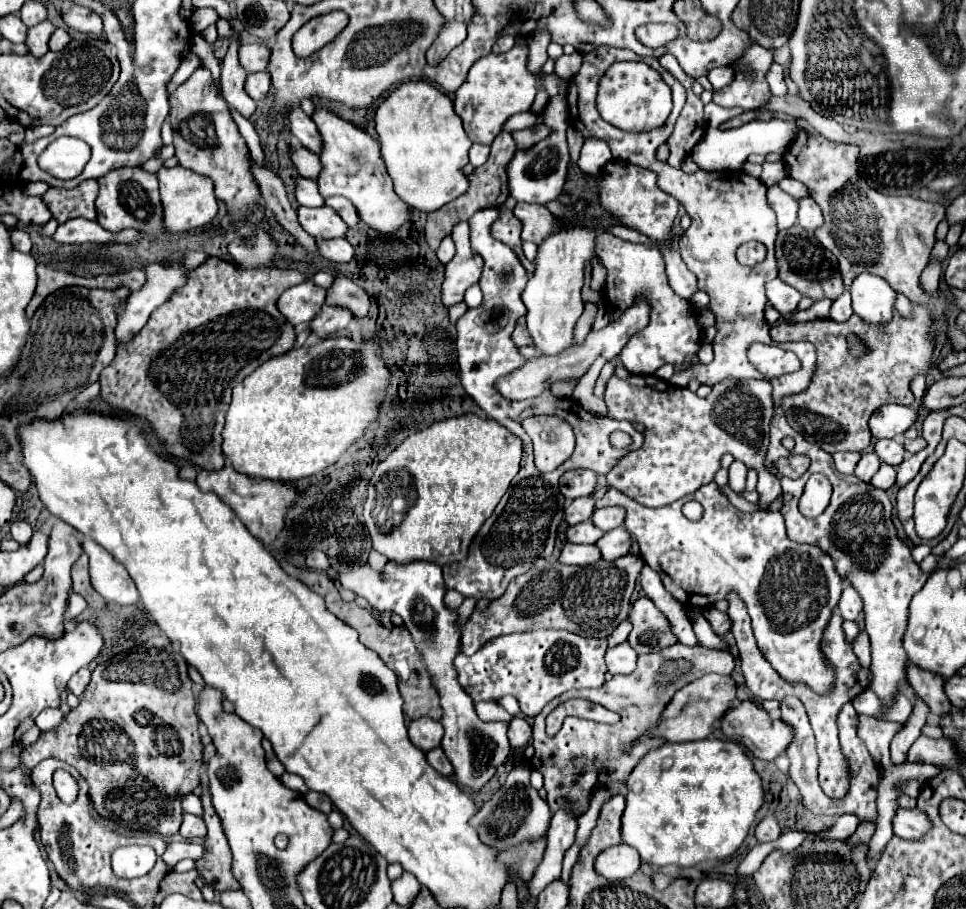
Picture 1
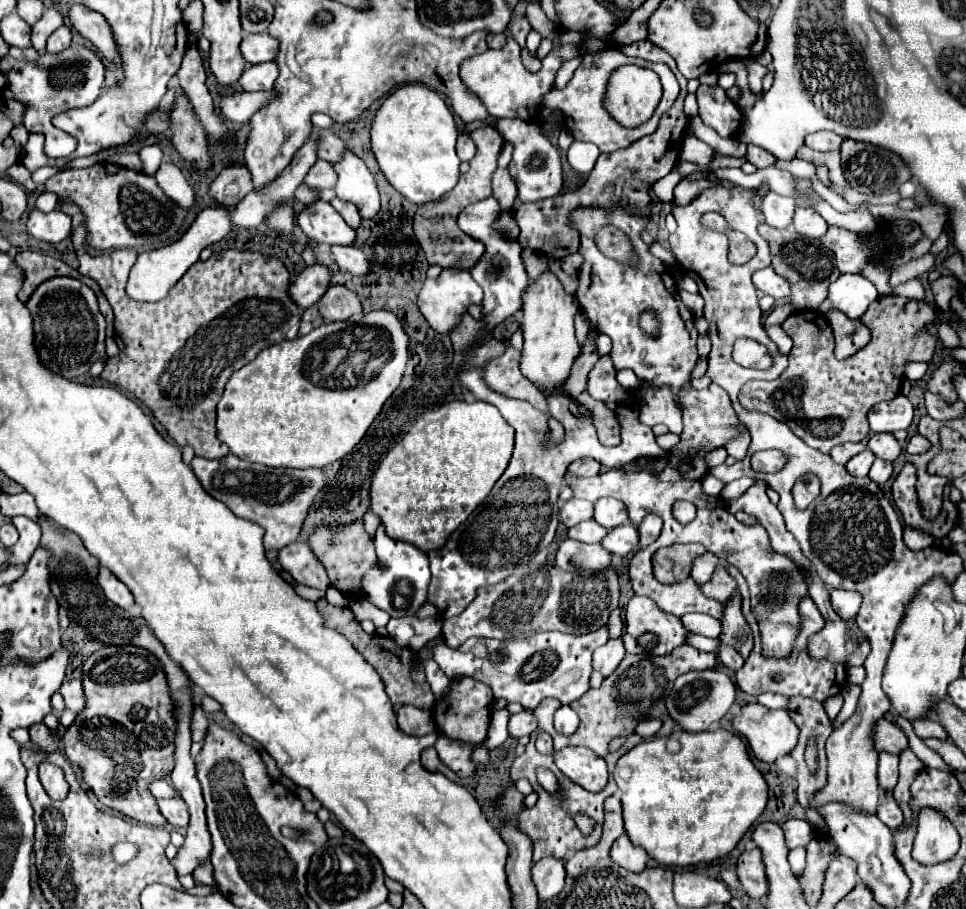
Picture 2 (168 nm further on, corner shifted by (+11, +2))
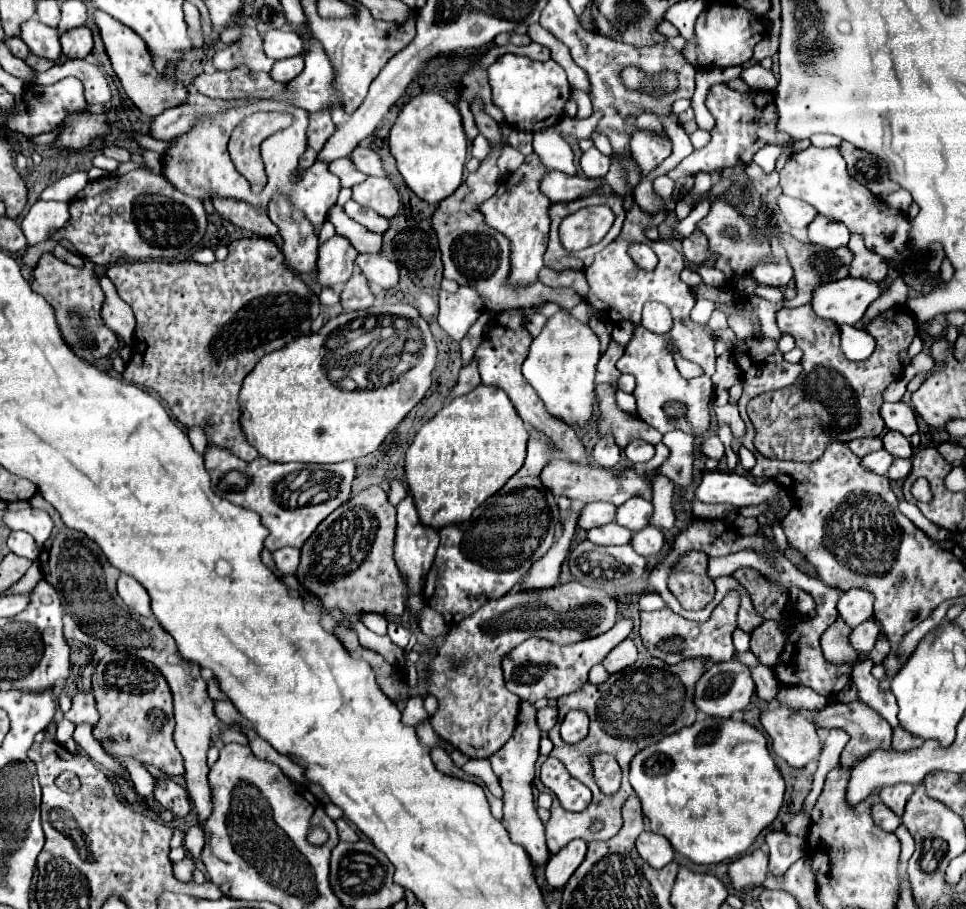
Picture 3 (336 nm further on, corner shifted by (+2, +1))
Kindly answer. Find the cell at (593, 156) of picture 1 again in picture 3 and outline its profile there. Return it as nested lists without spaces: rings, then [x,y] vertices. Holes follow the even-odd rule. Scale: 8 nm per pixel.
[[[597,148],[587,150],[587,152],[583,152],[583,156],[581,156],[581,170],[583,170],[585,176],[589,176],[589,178],[605,176],[607,170],[609,170],[609,156],[601,154]]]

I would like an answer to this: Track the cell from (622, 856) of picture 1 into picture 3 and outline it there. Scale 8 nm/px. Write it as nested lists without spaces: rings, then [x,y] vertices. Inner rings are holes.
[[[643,832],[637,838],[637,850],[641,858],[653,868],[663,868],[675,858],[675,850],[671,844],[667,844],[667,838],[653,832]]]

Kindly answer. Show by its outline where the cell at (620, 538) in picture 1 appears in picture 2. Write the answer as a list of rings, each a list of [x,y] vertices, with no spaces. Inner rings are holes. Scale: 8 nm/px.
[[[632,523],[618,525],[608,531],[608,535],[600,543],[614,557],[626,557],[638,549],[638,529]]]

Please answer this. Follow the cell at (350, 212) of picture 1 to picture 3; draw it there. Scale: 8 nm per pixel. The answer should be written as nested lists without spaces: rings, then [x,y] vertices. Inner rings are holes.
[[[349,200],[349,202],[343,206],[343,210],[347,212],[349,218],[353,218],[353,220],[359,222],[361,226],[365,226],[367,230],[373,230],[373,232],[377,232],[377,234],[383,234],[383,232],[389,228],[389,220],[387,220],[387,218],[375,214],[373,210],[367,210],[367,208],[359,206],[359,204],[353,202],[353,200]]]

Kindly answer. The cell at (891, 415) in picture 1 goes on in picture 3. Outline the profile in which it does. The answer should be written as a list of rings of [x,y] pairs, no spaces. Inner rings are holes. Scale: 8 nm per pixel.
[[[885,402],[883,408],[881,408],[881,418],[885,420],[889,430],[897,430],[897,432],[901,432],[907,438],[917,432],[915,412],[905,402],[895,402],[895,404]]]

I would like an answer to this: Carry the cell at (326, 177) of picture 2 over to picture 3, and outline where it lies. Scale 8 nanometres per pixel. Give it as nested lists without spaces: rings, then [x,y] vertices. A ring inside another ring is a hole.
[[[341,158],[341,160],[331,162],[329,170],[339,176],[343,188],[351,188],[351,186],[355,186],[355,184],[359,184],[359,182],[363,182],[367,178],[363,172],[359,172],[355,168],[355,164],[349,158]]]

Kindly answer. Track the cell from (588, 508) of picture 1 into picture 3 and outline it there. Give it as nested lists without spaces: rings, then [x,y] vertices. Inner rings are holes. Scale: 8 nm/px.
[[[589,502],[581,510],[579,526],[583,530],[591,530],[591,528],[609,524],[615,520],[615,510],[617,510],[617,506],[613,506],[609,502]]]

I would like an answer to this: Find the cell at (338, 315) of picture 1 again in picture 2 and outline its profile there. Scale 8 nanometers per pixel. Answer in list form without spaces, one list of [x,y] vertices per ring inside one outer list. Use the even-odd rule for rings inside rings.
[[[332,285],[316,303],[324,321],[360,321],[362,305],[356,293],[342,285]]]

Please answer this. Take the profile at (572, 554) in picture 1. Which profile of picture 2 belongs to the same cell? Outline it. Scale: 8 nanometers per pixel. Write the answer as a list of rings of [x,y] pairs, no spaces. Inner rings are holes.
[[[566,539],[556,553],[556,565],[566,571],[580,571],[580,569],[602,569],[610,565],[610,553],[602,549],[602,545],[594,543],[580,543],[574,539]]]

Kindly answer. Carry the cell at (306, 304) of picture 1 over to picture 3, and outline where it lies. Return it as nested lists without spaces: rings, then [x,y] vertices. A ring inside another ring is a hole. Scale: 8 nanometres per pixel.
[[[335,234],[327,242],[319,246],[319,260],[317,260],[317,280],[321,286],[339,286],[345,284],[355,268],[355,258],[359,252],[347,242],[347,238],[341,238]]]

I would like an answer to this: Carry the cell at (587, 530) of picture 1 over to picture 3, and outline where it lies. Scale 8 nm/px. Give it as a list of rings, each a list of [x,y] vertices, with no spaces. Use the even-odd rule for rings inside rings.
[[[611,522],[611,524],[605,524],[605,526],[589,530],[589,540],[595,542],[595,544],[603,544],[603,546],[629,544],[631,536],[633,536],[633,532],[623,528],[623,526],[619,526],[617,522]]]

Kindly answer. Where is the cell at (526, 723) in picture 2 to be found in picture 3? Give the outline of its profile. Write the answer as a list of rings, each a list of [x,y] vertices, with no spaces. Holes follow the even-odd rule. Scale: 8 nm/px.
[[[549,704],[547,708],[543,708],[543,710],[539,710],[537,712],[537,722],[539,722],[539,728],[541,730],[551,730],[551,726],[555,726],[555,722],[557,722],[557,708],[553,706],[553,704]]]

